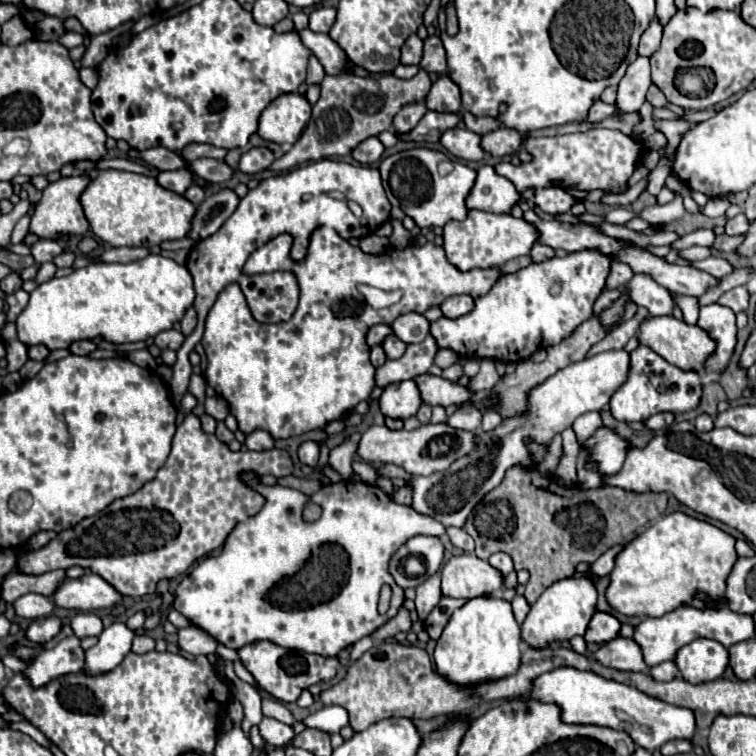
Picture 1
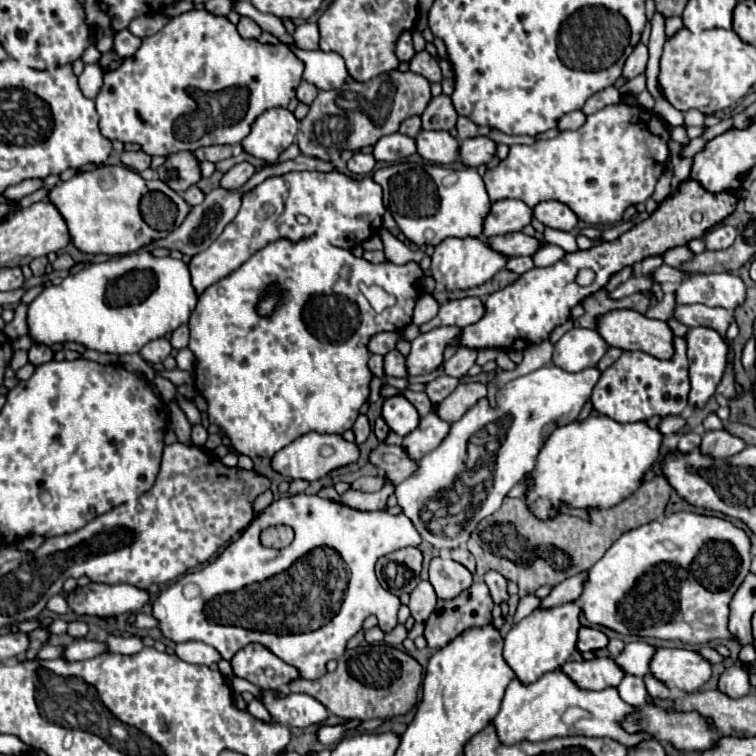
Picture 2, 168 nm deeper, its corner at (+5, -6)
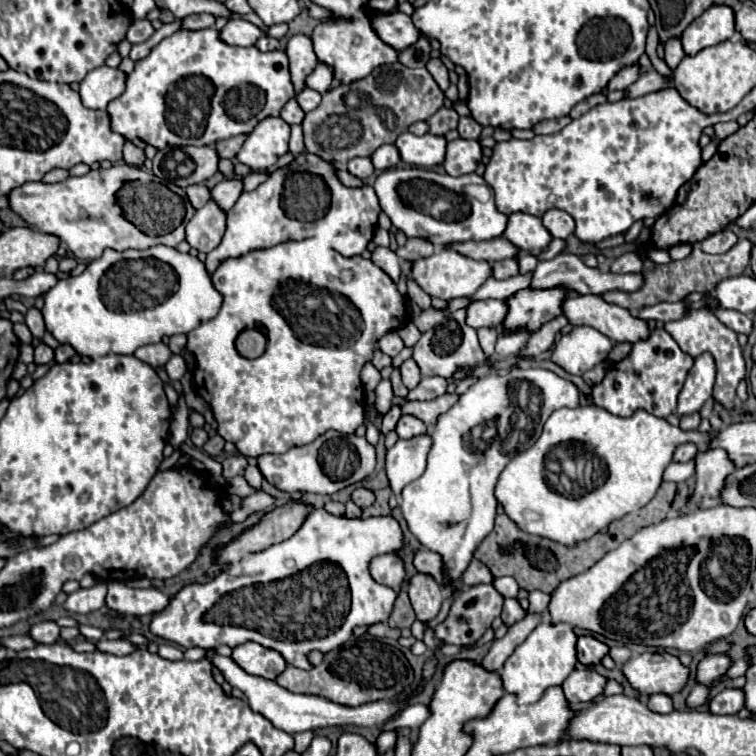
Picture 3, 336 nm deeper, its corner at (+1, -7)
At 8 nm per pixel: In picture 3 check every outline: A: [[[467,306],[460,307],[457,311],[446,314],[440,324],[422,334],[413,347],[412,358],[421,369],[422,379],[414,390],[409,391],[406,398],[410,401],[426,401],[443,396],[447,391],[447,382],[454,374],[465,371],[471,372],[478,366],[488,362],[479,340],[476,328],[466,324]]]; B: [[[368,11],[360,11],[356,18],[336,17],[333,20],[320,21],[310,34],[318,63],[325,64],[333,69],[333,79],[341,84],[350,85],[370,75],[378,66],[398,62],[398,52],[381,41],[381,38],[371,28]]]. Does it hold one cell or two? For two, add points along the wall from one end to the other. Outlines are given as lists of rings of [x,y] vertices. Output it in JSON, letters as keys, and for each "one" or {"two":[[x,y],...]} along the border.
{"A":{"two":[[422,377],[438,375],[447,380]]},"B":"one"}

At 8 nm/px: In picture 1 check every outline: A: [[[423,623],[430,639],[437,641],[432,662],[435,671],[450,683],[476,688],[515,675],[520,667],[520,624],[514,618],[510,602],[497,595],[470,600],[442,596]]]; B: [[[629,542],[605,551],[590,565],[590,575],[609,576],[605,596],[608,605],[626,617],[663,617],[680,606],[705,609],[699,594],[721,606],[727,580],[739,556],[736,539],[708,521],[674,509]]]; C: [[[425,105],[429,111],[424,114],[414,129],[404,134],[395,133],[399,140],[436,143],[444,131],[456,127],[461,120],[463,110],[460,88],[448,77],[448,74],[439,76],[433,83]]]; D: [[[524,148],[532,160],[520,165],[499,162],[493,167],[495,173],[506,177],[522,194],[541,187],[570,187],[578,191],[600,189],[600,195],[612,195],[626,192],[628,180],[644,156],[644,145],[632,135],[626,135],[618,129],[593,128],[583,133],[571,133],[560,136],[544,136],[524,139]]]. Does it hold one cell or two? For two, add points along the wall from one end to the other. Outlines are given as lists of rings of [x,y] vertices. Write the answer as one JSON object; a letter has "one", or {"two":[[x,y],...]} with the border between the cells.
{"A":{"two":[[467,601],[449,617],[437,640]]},"B":{"two":[[623,544],[613,558],[613,567],[609,571],[609,575]]},"C":{"two":[[429,111],[436,110],[438,112],[455,112],[460,114]]},"D":"one"}

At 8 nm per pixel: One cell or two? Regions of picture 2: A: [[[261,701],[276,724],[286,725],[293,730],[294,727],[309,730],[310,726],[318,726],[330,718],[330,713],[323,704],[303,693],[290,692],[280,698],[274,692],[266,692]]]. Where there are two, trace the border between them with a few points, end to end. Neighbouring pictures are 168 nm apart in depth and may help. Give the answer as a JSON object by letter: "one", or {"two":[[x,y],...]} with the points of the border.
{"A":"one"}

